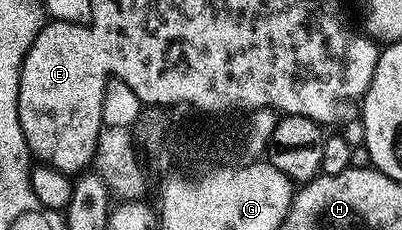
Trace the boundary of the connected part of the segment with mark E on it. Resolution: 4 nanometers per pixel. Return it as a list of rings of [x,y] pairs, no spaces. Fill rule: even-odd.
[[[54,19],[42,24],[35,43],[29,48],[21,64],[18,103],[20,136],[25,136],[25,141],[29,144],[28,152],[38,162],[70,175],[80,174],[94,164],[96,140],[103,128],[101,116],[105,83],[110,77],[103,47],[95,43],[88,24]]]

